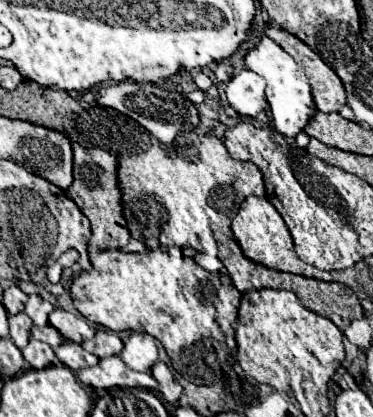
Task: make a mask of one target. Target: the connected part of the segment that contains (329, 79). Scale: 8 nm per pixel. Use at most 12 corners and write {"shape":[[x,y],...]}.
{"shape":[[278,25],[264,33],[302,65],[322,113],[340,113],[346,91],[338,75],[304,41]]}

